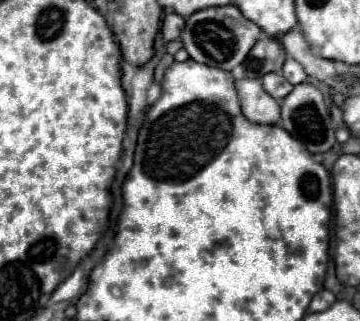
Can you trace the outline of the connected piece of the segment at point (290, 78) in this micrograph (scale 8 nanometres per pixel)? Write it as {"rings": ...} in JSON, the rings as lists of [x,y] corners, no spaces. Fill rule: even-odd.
{"rings":[[[287,58],[287,60],[285,60],[281,74],[283,74],[283,78],[285,78],[287,82],[291,82],[293,86],[295,86],[295,84],[301,84],[301,82],[307,82],[305,70],[303,70],[301,64],[297,64],[297,60],[293,60],[293,58]]]}

